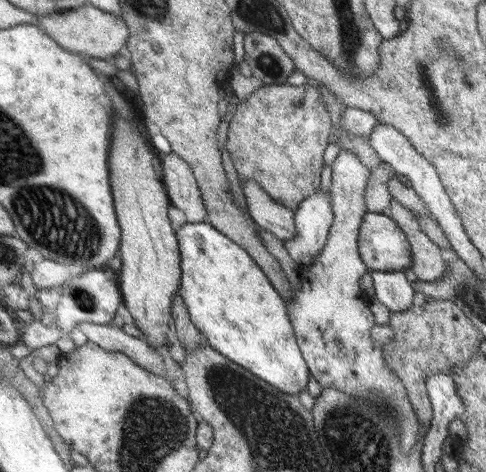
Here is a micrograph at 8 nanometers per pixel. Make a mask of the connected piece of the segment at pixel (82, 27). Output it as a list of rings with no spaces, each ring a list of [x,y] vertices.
[[[84,4],[77,9],[44,15],[37,19],[39,27],[45,29],[45,32],[57,40],[58,44],[70,52],[79,52],[87,58],[112,61],[119,54],[118,52],[124,48],[124,44],[128,43],[130,36],[129,26],[125,24],[122,17],[103,12],[92,4]]]

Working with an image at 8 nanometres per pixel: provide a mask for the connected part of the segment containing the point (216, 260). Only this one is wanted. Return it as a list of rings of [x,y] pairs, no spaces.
[[[207,221],[187,222],[176,233],[181,253],[179,295],[203,340],[280,392],[296,396],[307,390],[309,366],[297,343],[288,306],[256,261]]]

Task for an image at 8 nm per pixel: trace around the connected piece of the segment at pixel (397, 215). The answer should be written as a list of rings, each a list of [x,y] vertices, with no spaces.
[[[392,199],[386,213],[393,217],[405,231],[409,239],[409,252],[412,252],[412,270],[420,281],[436,281],[442,277],[444,262],[437,243],[421,227],[415,213],[399,201]]]

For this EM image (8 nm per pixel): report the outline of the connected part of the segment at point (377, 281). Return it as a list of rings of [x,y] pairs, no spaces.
[[[369,269],[374,285],[374,298],[388,310],[403,311],[411,307],[417,293],[404,271],[380,272]]]

